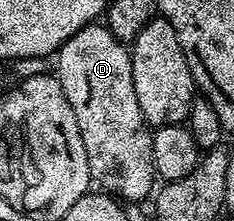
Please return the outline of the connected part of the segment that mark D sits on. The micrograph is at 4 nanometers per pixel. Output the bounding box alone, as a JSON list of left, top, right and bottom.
[55,22,155,201]

